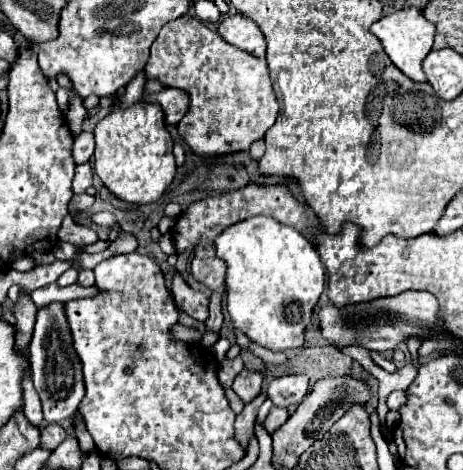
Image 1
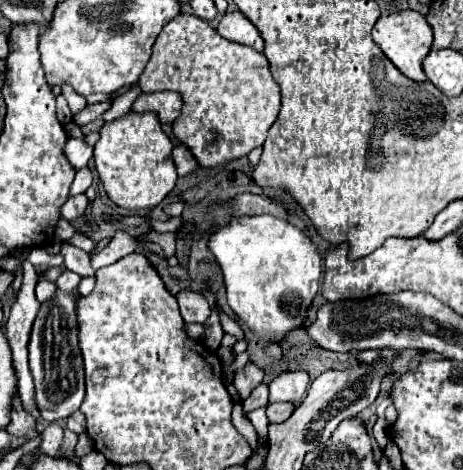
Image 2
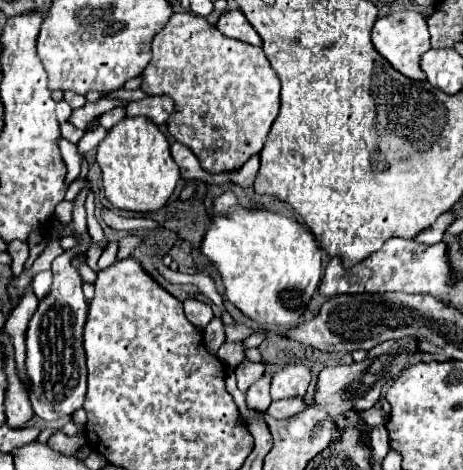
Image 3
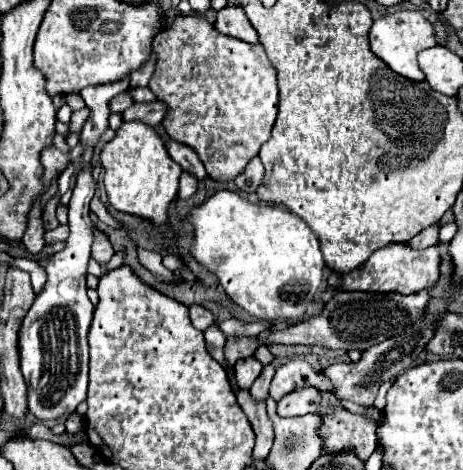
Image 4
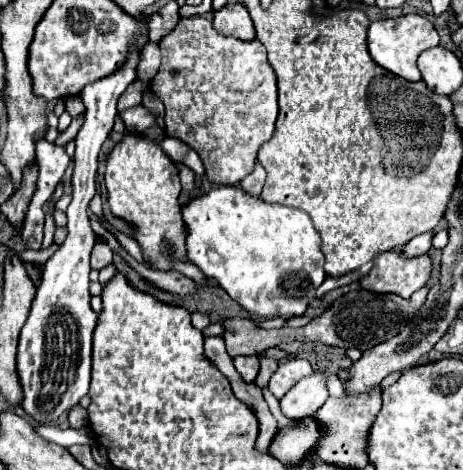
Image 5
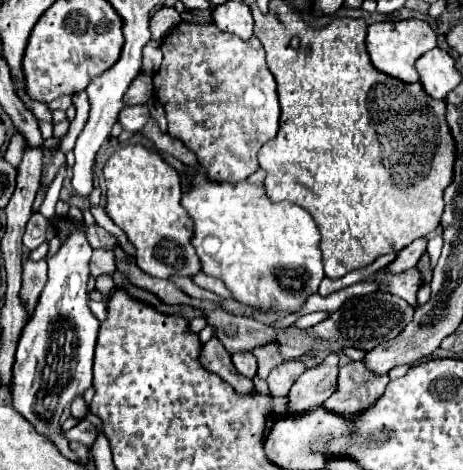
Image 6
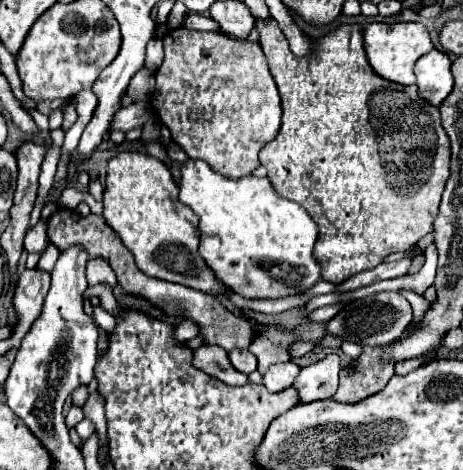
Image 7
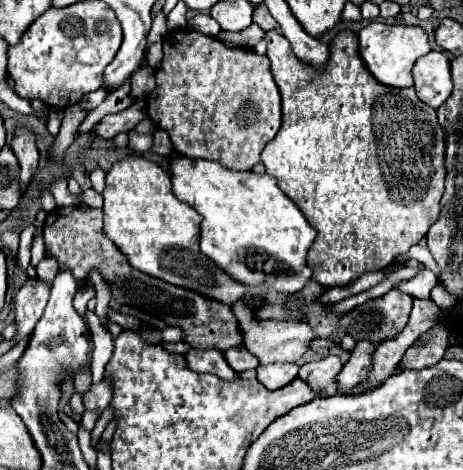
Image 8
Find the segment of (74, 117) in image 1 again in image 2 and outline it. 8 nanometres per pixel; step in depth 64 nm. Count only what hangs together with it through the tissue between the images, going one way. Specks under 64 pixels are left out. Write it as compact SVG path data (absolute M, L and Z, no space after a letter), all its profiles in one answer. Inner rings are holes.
M62 84L62 94L64 94L64 98L66 98L66 102L68 102L70 110L72 110L72 114L78 114L80 110L86 108L86 98L80 96L80 94L76 94L70 84Z

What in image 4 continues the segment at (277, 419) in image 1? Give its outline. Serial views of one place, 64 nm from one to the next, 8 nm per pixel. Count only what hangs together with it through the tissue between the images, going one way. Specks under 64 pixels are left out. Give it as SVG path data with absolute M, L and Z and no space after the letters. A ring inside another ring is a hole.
M316 388L292 392L282 400L278 400L278 416L304 416L308 412L316 412L318 402L320 402L320 394Z

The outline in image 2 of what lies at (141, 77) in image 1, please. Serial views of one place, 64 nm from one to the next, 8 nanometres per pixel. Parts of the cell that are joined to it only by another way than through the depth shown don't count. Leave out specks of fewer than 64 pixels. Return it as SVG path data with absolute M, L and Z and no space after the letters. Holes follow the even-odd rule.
M134 84L130 90L126 90L124 94L120 94L120 96L112 102L110 110L108 110L108 112L104 112L102 120L104 120L104 122L108 122L108 120L114 120L114 118L118 118L118 116L124 116L124 114L132 108L134 100L136 100L140 94L142 94L142 88L140 88L138 84Z

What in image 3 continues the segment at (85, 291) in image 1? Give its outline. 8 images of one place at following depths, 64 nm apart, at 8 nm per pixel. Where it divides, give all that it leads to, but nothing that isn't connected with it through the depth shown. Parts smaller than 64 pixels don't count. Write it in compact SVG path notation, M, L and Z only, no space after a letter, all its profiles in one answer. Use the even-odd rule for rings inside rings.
M52 272L36 274L32 280L32 286L34 286L34 294L38 296L38 300L44 300L52 288Z

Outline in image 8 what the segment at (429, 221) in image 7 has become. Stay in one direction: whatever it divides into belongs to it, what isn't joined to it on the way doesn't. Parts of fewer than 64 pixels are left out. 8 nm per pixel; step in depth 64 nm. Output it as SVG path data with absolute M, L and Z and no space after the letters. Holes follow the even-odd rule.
M276 30L266 32L264 36L268 48L266 48L266 56L272 64L272 76L278 84L280 96L282 96L282 126L276 134L276 138L266 144L266 148L262 150L262 164L266 166L266 172L276 178L278 188L298 204L298 208L304 212L304 216L308 218L308 222L316 228L316 240L312 244L312 248L308 250L308 264L312 264L314 270L314 280L324 284L324 286L344 286L350 280L354 280L356 276L360 276L362 272L370 272L370 270L378 270L384 268L388 264L394 262L394 258L398 254L408 252L410 246L418 244L428 228L436 222L438 214L440 214L440 198L444 194L444 178L446 178L446 168L444 168L444 152L446 152L446 142L444 142L444 130L438 126L438 118L436 118L436 110L428 108L418 96L416 96L416 88L392 88L386 84L380 84L368 68L364 68L364 60L360 58L358 52L358 36L352 30L344 30L340 34L336 34L332 38L330 44L330 58L324 66L324 70L316 70L312 64L306 64L302 60L298 60L288 44L288 40L278 34Z

